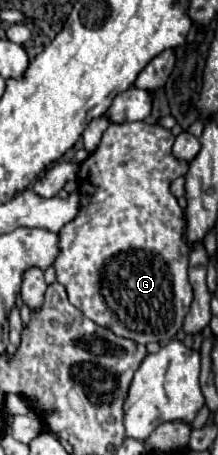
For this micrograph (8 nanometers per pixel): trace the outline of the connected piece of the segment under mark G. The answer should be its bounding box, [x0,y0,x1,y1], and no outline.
[53,122,191,346]

